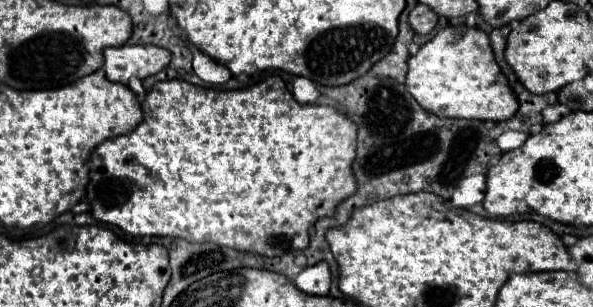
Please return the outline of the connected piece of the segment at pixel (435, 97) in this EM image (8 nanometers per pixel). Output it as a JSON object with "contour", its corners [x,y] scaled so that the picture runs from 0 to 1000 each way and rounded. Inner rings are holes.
{"contour":[[[786,78],[739,98],[728,130],[691,182],[685,287],[715,358],[735,378],[843,397],[863,384],[874,358],[874,319],[833,195],[823,111]]]}

